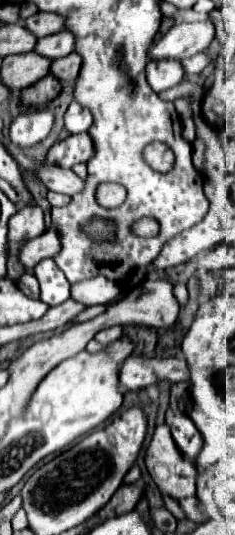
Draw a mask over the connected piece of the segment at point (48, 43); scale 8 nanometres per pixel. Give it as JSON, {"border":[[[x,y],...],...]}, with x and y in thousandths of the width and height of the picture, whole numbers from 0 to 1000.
{"border":[[[281,58],[179,69],[153,80],[153,99],[196,107],[196,110],[221,110],[221,114],[281,107],[306,95],[315,95],[315,65],[281,62]]]}

